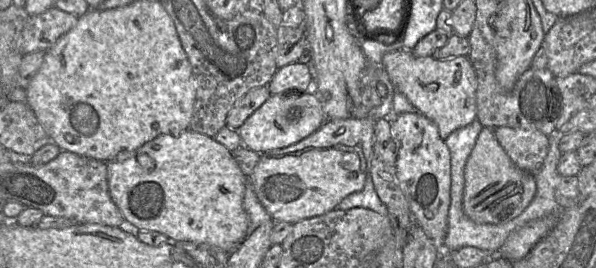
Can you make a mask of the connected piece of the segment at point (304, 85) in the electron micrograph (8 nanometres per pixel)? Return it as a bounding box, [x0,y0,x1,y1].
[268,62,314,97]

